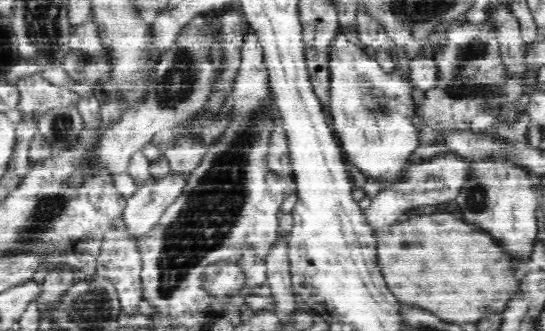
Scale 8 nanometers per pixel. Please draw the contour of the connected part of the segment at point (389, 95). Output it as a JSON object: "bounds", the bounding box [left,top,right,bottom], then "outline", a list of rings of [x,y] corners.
{"bounds":[327,27,418,190],"outline":[[[342,27],[337,31],[330,47],[328,47],[327,67],[330,68],[330,101],[329,111],[333,118],[335,136],[338,137],[342,151],[346,154],[349,166],[354,165],[362,171],[366,179],[382,181],[381,190],[388,189],[406,171],[408,159],[418,149],[418,139],[413,123],[415,115],[412,91],[414,85],[406,76],[406,71],[395,63],[392,72],[386,73],[368,50],[360,51],[346,38]]]}

